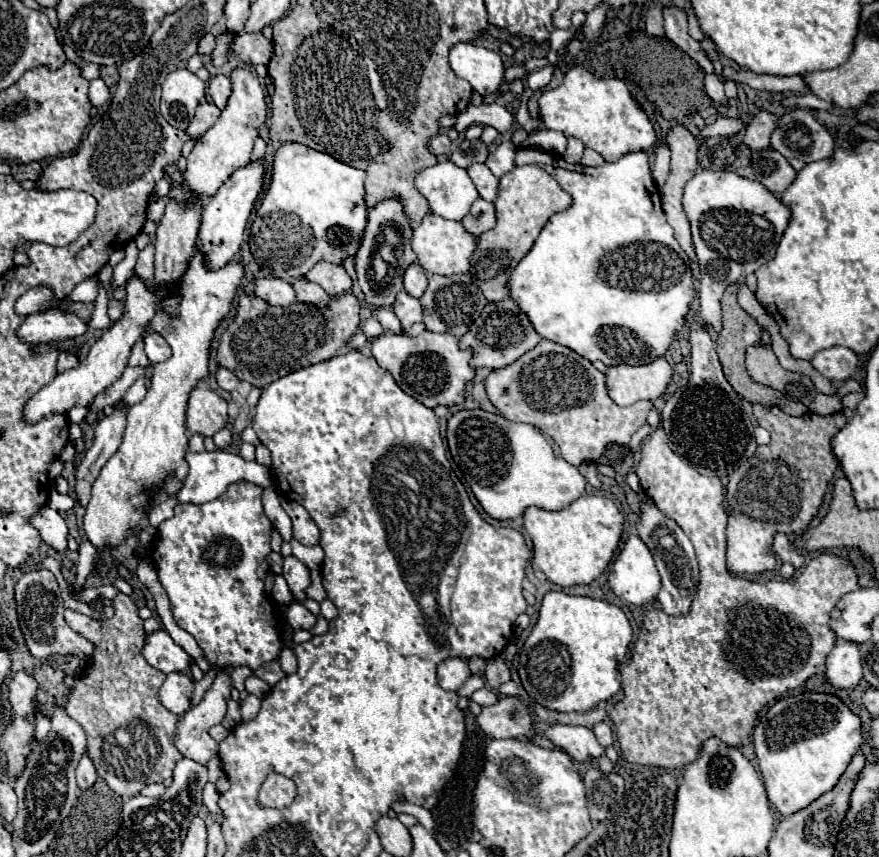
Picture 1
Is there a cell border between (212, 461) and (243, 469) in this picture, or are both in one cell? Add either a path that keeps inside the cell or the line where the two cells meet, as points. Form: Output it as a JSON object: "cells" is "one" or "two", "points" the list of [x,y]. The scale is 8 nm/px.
{"cells":"one","points":[[207,466],[203,477]]}

